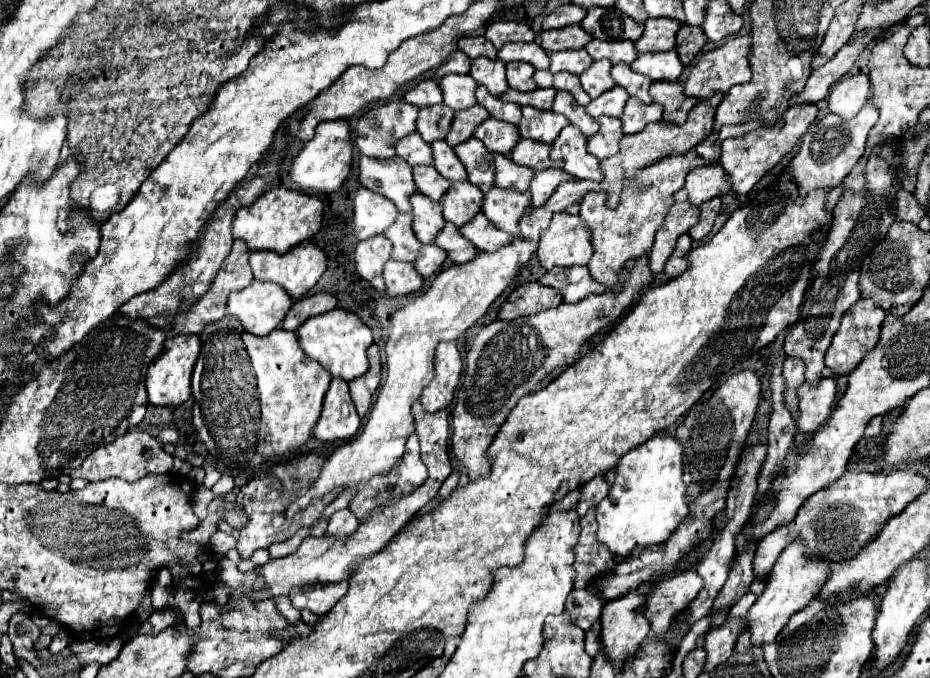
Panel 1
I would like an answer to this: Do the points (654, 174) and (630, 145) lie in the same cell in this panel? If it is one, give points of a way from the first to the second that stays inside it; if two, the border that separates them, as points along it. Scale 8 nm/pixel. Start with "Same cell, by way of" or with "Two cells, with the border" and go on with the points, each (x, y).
Two cells, with the border (626, 183), (626, 180), (636, 178), (637, 173), (641, 169), (645, 169), (645, 167), (653, 165), (653, 163), (673, 154)

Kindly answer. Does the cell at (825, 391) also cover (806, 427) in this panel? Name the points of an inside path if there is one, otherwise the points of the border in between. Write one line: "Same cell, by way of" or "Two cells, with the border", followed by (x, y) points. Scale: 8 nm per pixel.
Same cell, by way of (824, 414)

